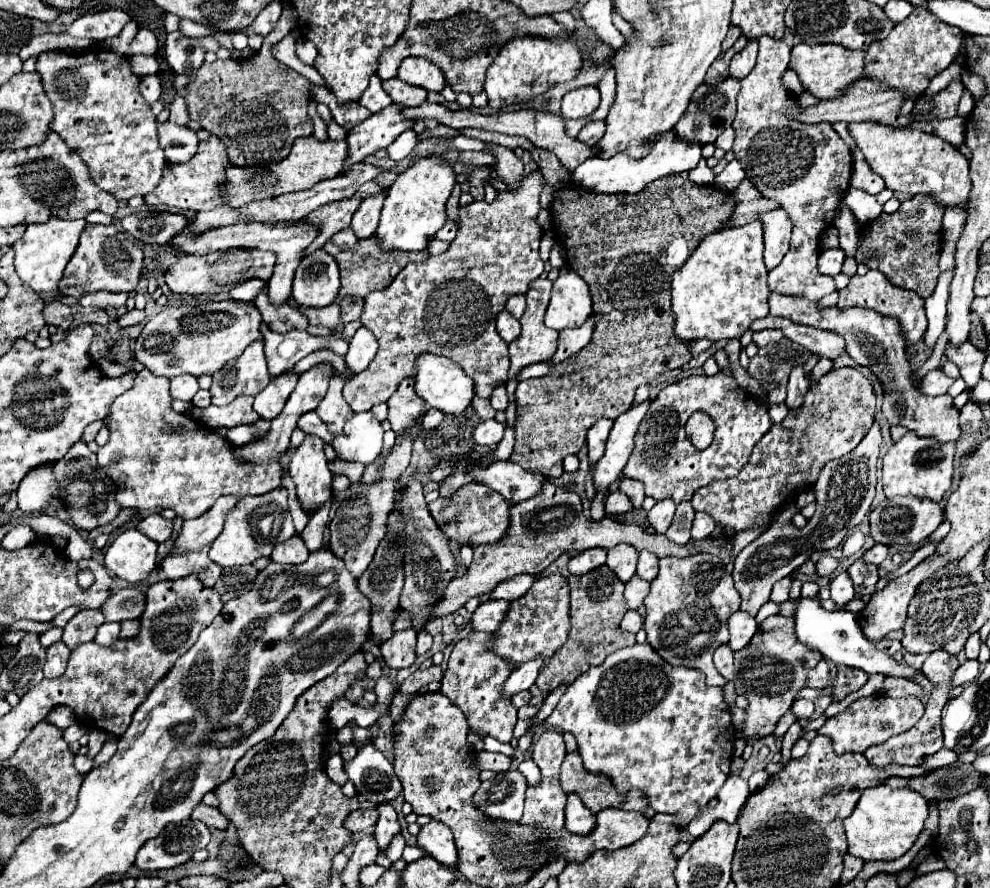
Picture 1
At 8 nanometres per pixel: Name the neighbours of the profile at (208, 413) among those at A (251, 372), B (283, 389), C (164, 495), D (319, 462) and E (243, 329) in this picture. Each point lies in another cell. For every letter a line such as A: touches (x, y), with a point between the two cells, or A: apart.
A: touches (232, 400)
B: touches (254, 409)
C: touches (206, 426)
D: apart
E: apart

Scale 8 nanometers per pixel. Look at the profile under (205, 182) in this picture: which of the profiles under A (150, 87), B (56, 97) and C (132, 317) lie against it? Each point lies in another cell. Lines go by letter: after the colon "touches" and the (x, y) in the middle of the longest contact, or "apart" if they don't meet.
A: apart
B: touches (158, 181)
C: apart

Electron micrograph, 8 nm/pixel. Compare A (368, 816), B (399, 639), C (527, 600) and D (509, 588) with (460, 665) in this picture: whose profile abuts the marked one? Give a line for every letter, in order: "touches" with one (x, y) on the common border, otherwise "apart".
A: apart
B: apart
C: touches (495, 654)
D: apart

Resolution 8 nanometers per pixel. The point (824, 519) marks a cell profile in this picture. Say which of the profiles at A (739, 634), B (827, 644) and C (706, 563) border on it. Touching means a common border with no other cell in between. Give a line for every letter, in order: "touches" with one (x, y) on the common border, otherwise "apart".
A: touches (747, 611)
B: apart
C: touches (736, 589)

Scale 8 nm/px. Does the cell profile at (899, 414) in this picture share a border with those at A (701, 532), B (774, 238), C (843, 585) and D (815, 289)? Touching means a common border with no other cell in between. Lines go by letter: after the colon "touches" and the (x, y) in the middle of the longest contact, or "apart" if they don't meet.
A: apart
B: apart
C: apart
D: touches (793, 296)

